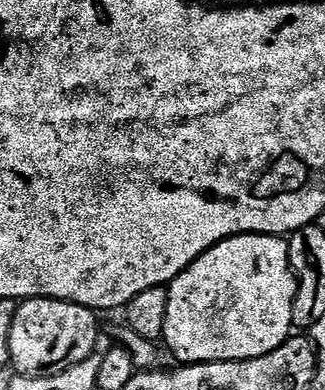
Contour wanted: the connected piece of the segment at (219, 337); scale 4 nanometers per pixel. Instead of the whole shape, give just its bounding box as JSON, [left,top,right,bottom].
[164,235,298,364]

